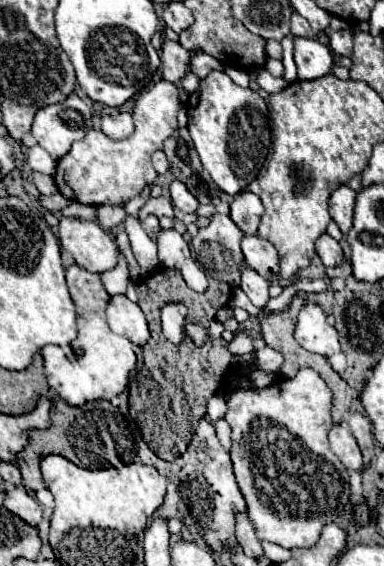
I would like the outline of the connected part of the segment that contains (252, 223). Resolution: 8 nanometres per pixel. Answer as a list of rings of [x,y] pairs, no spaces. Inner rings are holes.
[[[240,192],[230,204],[230,218],[244,234],[256,234],[262,214],[262,200],[252,192]]]

